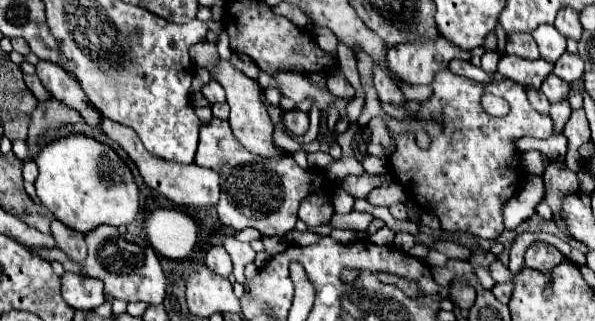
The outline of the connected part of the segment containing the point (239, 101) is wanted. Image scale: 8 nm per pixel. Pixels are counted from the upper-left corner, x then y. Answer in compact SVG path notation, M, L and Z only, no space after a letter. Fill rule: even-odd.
M218 57L218 61L212 61L208 65L208 71L210 71L210 77L226 89L226 97L228 97L228 105L230 105L228 121L230 121L230 127L232 127L234 135L240 137L240 143L244 143L244 147L248 147L248 151L252 151L256 155L264 155L264 157L284 155L284 151L272 139L274 125L270 121L266 105L262 103L262 89L258 85L258 81L246 77L242 71L238 71L232 65L232 61L222 59L222 57Z

